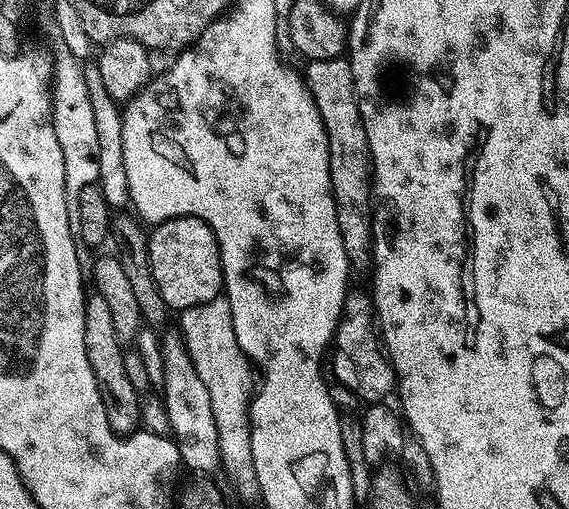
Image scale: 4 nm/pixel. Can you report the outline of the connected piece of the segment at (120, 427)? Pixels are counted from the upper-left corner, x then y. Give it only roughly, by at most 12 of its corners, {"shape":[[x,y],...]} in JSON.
{"shape":[[85,300],[83,340],[107,420],[133,432],[141,403],[111,304]]}

